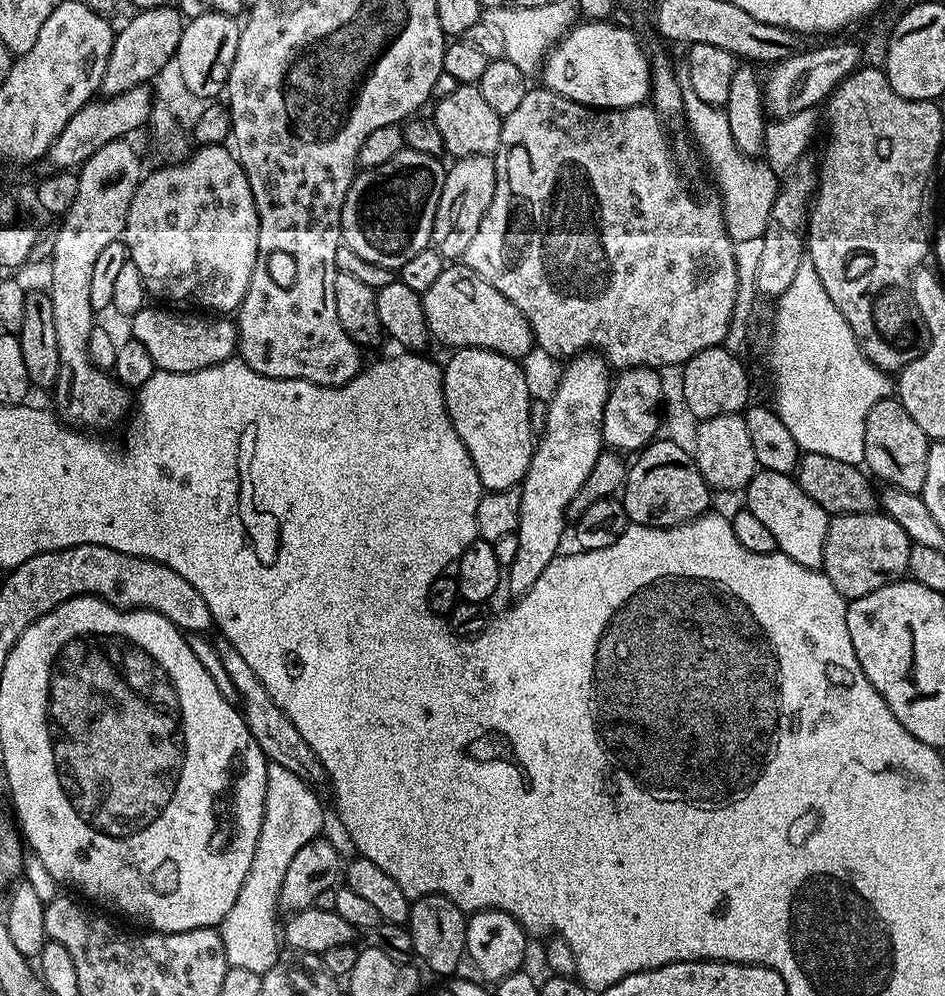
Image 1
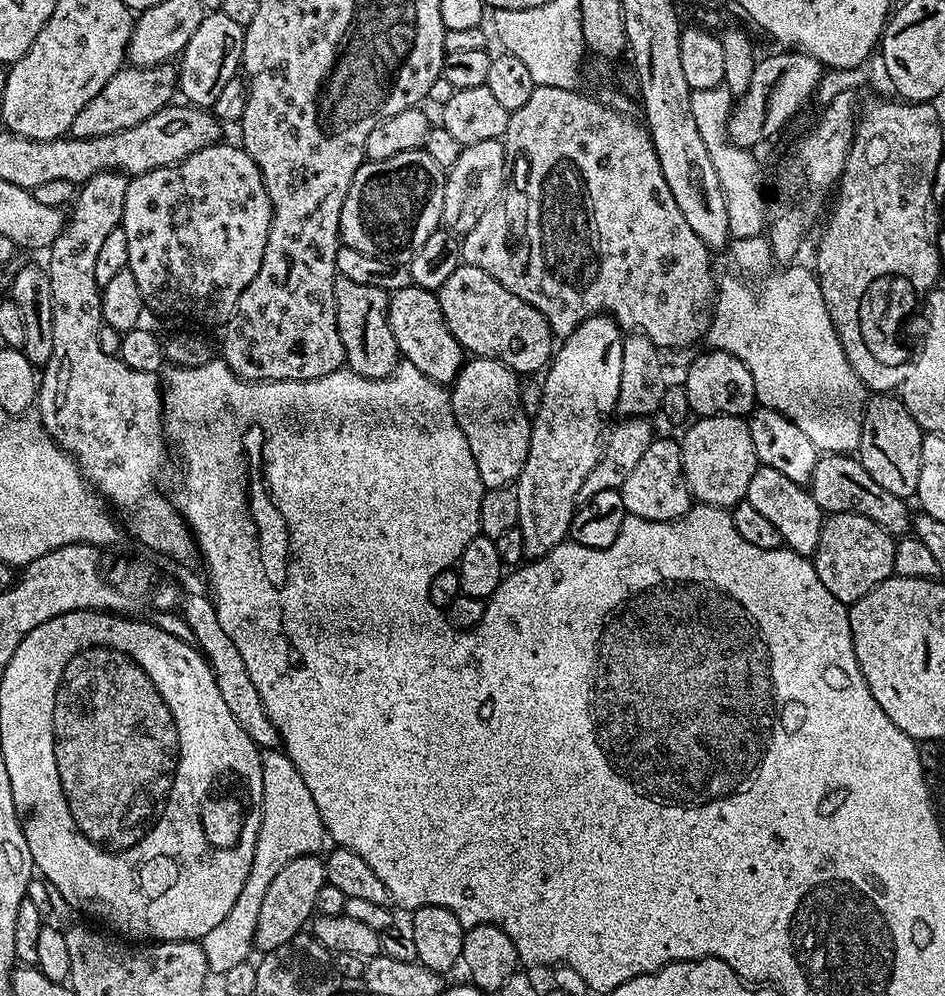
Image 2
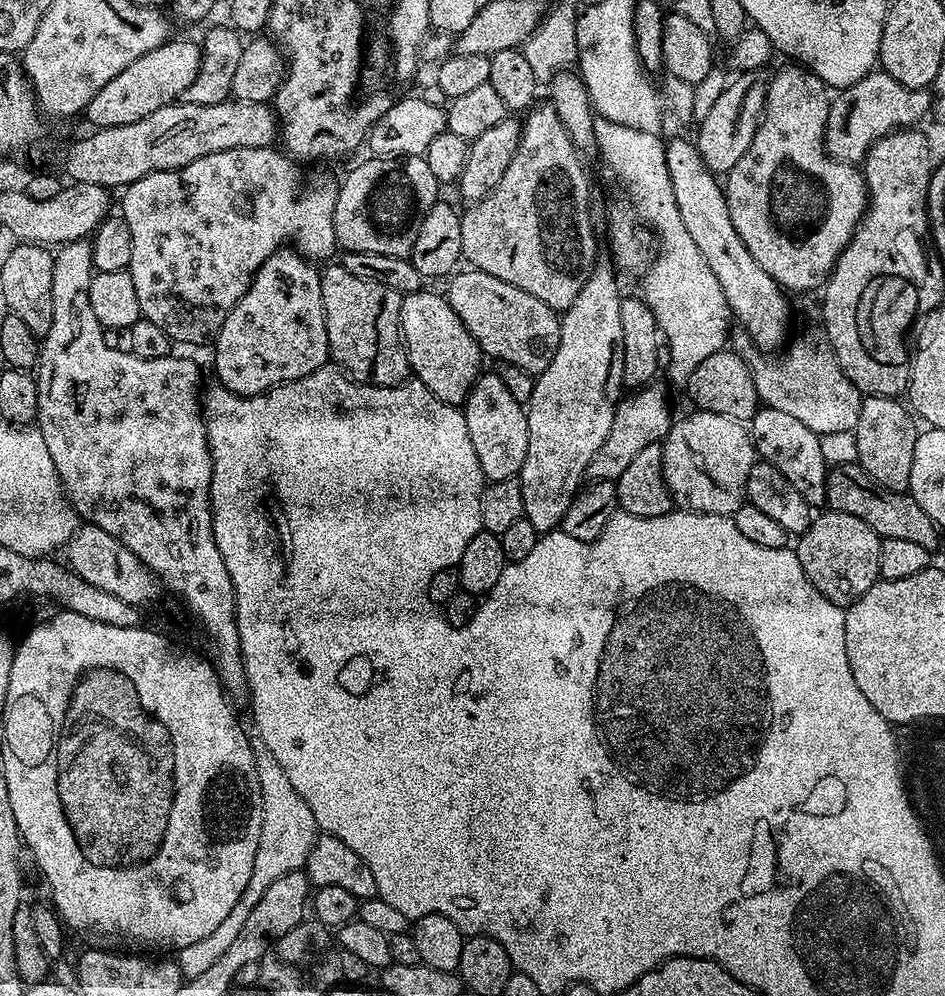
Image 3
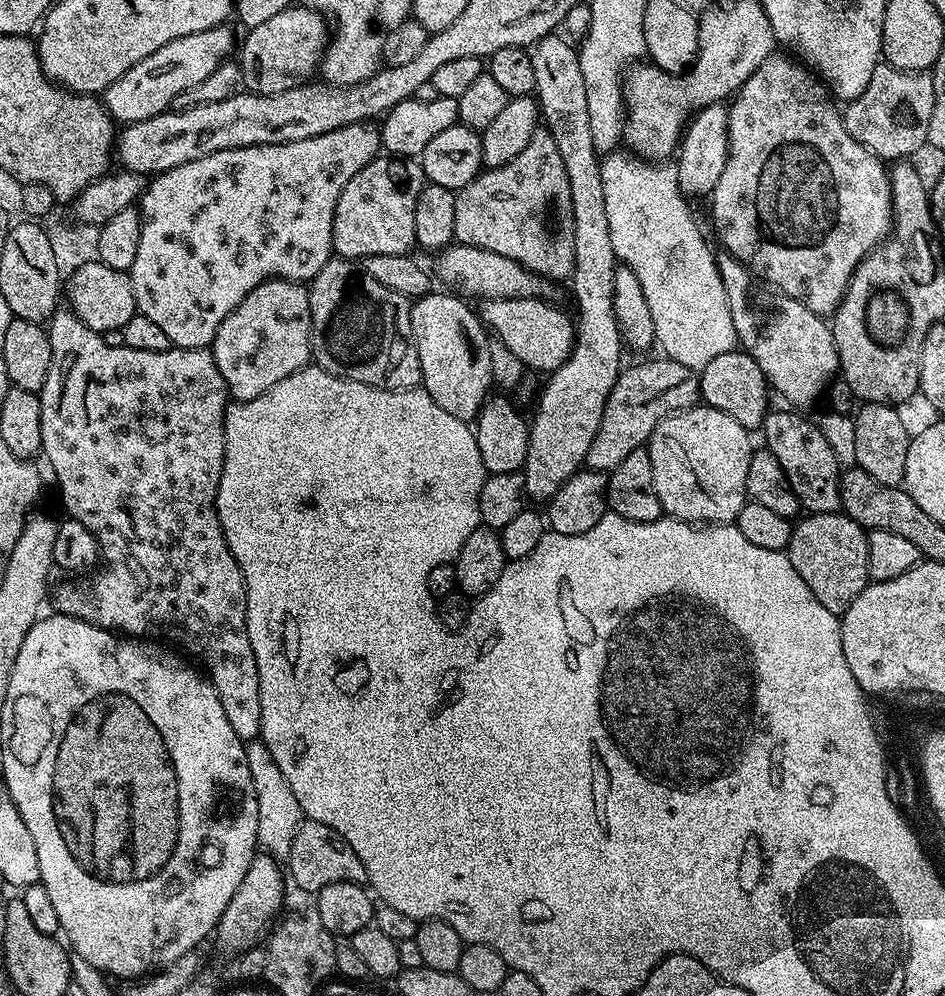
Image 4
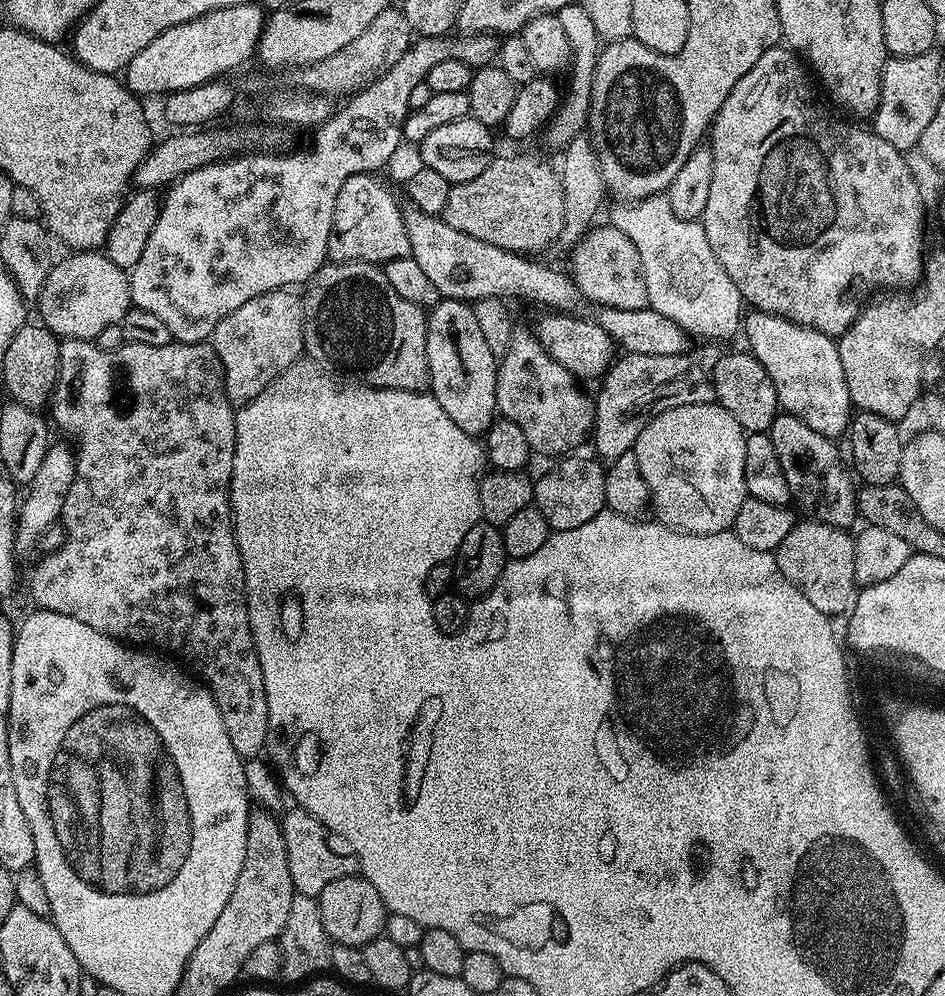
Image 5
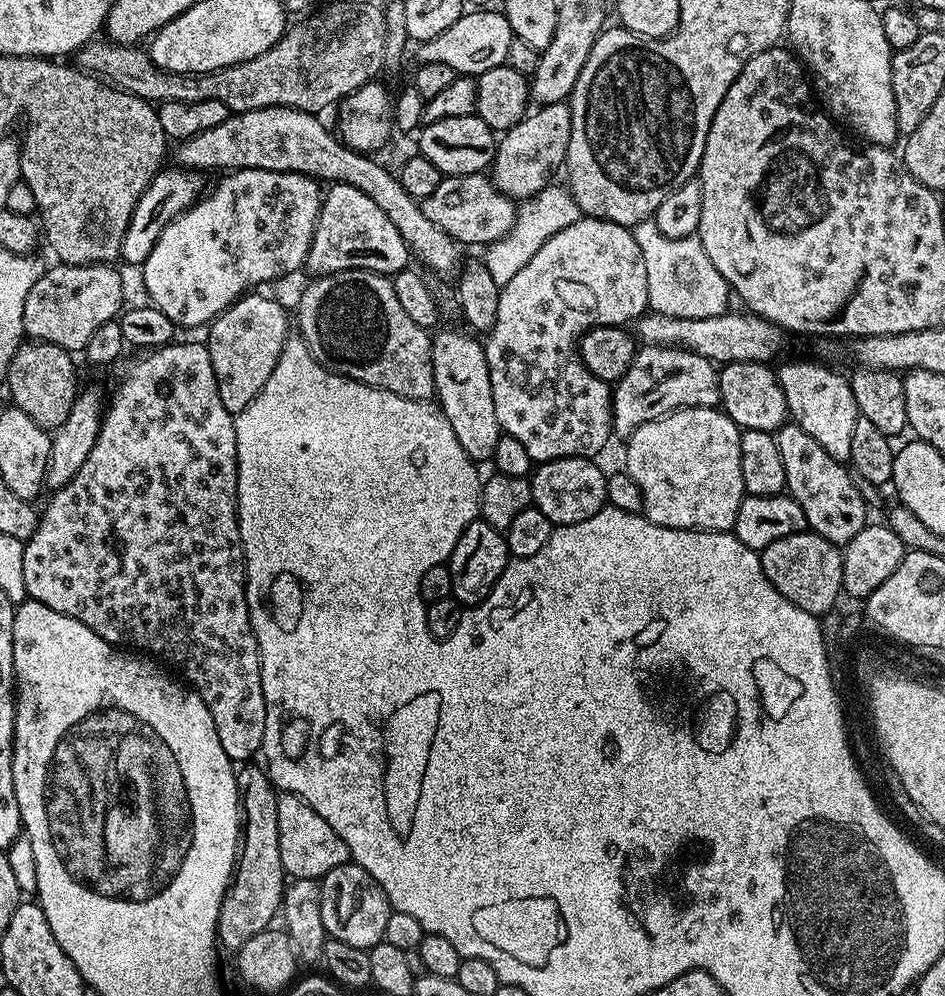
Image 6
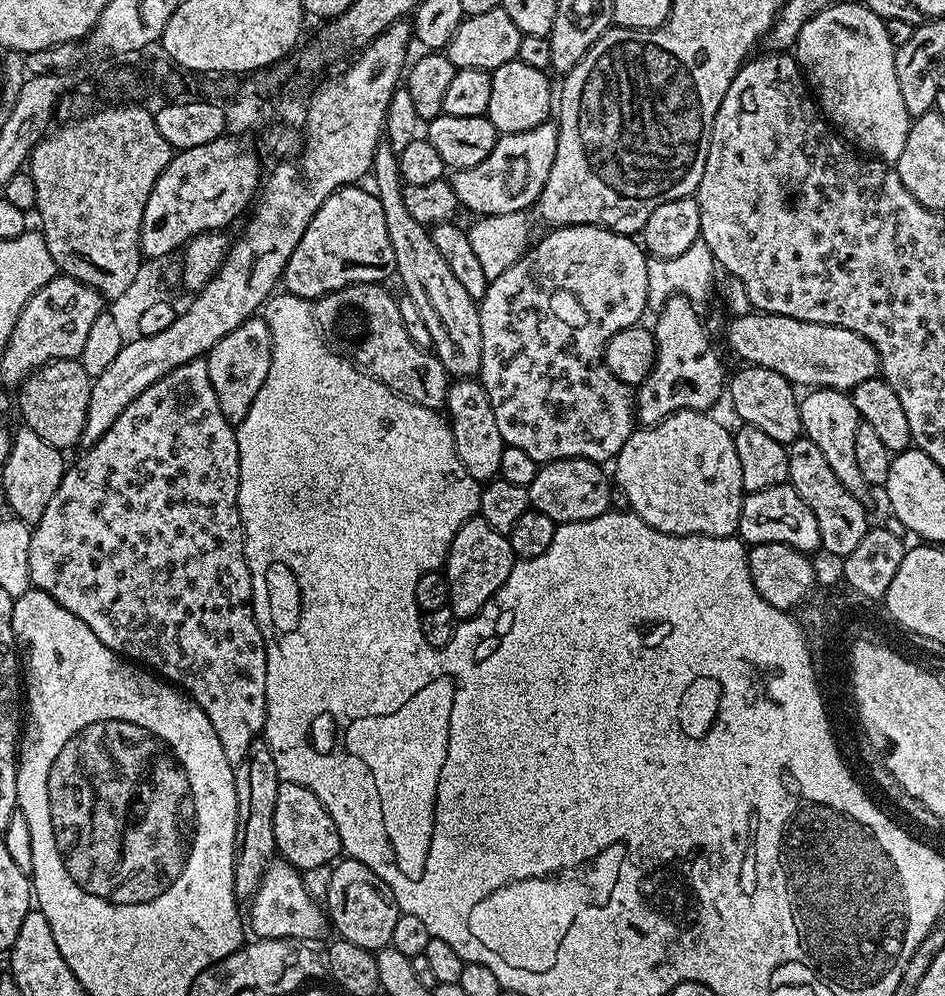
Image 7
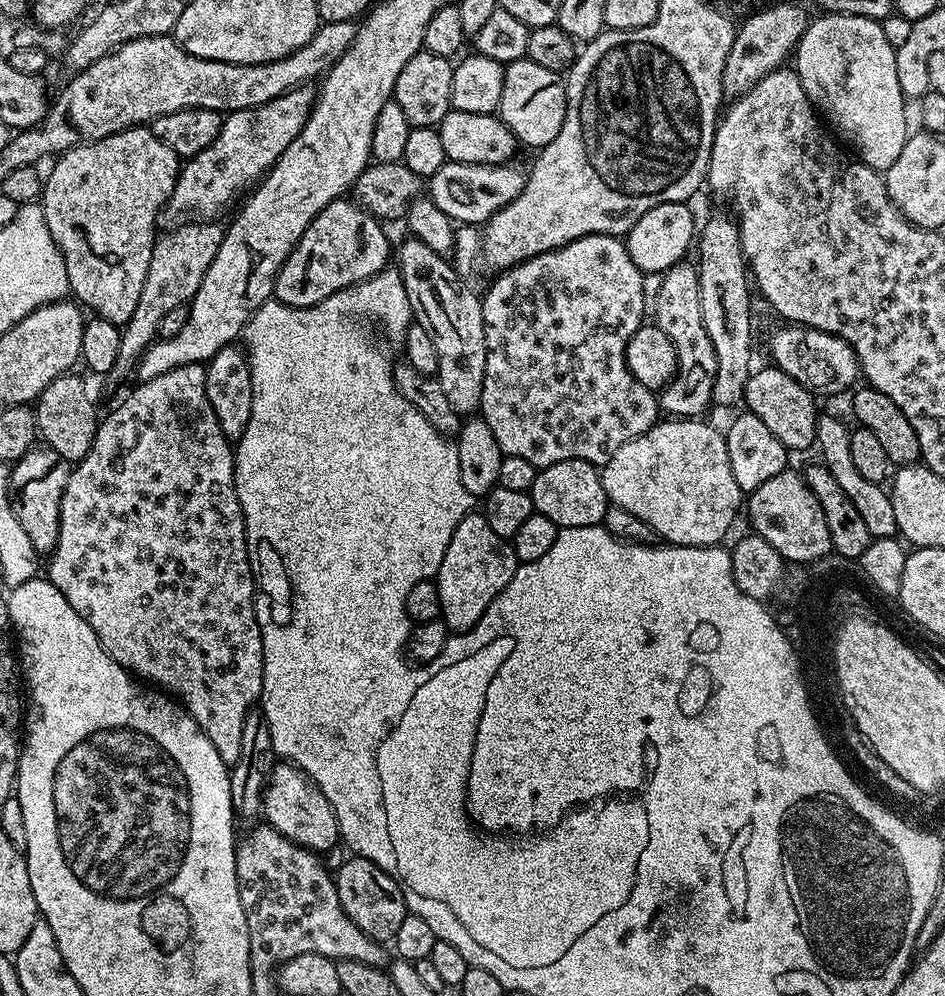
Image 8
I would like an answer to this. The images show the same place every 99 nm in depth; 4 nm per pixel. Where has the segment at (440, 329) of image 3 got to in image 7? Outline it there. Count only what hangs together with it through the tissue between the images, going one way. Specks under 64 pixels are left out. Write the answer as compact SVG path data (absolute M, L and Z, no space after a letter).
M457 379L448 390L446 412L450 417L458 458L462 466L466 466L470 478L481 482L497 479L502 466L502 450L506 445L494 419L494 410L490 410L490 398L486 398L486 390L479 379Z

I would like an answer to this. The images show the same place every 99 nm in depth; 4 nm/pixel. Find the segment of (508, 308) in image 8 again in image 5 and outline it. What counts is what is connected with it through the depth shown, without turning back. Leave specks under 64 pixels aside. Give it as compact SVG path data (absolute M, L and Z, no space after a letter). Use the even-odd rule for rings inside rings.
M611 226L585 231L571 249L570 275L587 300L594 304L614 306L618 310L638 310L649 307L646 278L634 243ZM517 331L510 342L510 350L499 357L496 370L496 410L503 419L514 422L526 434L526 442L533 453L560 458L572 454L583 440L592 435L596 410L591 395L584 396L577 377L558 366L531 331Z

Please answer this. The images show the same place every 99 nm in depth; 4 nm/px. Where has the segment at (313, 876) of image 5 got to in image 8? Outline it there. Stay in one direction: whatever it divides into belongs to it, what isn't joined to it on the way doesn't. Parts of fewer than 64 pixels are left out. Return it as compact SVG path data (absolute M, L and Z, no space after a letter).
M273 764L268 784L264 788L262 816L278 834L317 854L327 854L331 848L337 847L340 840L338 818L330 802L326 802L326 794L322 794L320 787L294 764Z

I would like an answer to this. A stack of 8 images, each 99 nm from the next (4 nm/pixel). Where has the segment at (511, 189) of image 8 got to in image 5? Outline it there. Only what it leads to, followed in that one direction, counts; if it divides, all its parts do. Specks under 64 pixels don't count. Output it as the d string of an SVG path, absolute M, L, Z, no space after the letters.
M574 2L570 6L562 6L562 10L555 15L562 30L566 30L566 42L570 42L572 78L568 82L568 96L566 92L562 107L552 115L551 120L543 129L542 136L548 139L550 147L563 150L574 137L581 135L587 129L590 94L594 86L594 70L598 66L598 58L602 51L602 38L596 32L594 18L590 18L588 9L583 3Z

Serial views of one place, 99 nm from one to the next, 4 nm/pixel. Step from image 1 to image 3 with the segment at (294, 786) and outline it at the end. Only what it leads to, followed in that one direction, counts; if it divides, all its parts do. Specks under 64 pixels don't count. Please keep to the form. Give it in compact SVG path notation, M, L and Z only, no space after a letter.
M258 735L251 737L252 753L254 754L254 766L258 770L258 786L262 790L262 834L258 834L258 854L254 854L254 870L250 874L250 882L246 882L246 890L242 890L242 898L222 918L222 922L211 934L206 934L206 938L201 938L199 942L190 942L190 946L179 949L178 963L181 977L193 980L198 978L205 970L210 970L226 950L238 938L242 926L246 923L246 918L250 918L250 910L258 906L258 898L266 894L266 886L274 882L277 878L282 878L282 874L295 872L303 869L308 862L308 855L314 846L318 835L316 819L306 806L306 801L298 795L298 790L286 778L286 773L278 763L278 758L274 758L274 753L262 742Z

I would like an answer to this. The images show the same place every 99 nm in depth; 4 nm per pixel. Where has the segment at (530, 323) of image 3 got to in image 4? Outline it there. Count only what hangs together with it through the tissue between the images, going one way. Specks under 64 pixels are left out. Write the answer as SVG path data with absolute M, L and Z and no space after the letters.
M531 296L530 298L498 298L483 301L478 308L478 315L487 331L493 337L515 354L522 358L525 369L550 374L558 370L571 354L576 341L576 325L573 317L568 316L560 308L555 308L544 298Z

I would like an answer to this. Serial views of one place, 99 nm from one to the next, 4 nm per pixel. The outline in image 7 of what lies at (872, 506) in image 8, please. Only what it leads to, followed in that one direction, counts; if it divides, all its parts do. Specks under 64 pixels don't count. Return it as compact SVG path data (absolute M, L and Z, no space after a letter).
M814 388L805 391L799 397L799 401L800 417L804 427L803 435L810 442L814 442L818 450L822 450L822 455L834 469L838 482L842 482L842 486L846 486L846 490L850 490L854 498L867 501L870 485L866 482L866 478L862 478L854 451L854 438L858 434L858 426L862 421L851 395L833 388Z

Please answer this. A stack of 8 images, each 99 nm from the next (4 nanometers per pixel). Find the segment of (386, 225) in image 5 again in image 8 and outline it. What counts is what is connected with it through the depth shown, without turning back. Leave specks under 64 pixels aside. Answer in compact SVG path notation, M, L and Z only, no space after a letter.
M341 198L330 202L330 206L326 206L316 215L314 222L310 222L310 226L306 226L302 238L298 238L294 250L278 270L274 289L275 299L286 306L309 308L330 298L330 294L334 294L338 290L348 288L351 284L360 284L366 278L384 271L390 264L388 236L384 233L384 228L385 225L360 207L355 199Z

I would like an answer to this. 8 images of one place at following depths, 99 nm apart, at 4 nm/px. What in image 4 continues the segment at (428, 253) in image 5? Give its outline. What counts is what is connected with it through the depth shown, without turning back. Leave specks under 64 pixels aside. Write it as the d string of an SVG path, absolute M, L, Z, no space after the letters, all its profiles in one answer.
M455 242L440 249L436 260L435 275L445 280L447 287L453 293L464 298L480 296L481 301L497 300L498 298L537 298L547 297L548 291L554 288L553 281L537 276L534 272L527 272L518 262L510 258L502 258L502 254L494 254L488 250L457 244Z

